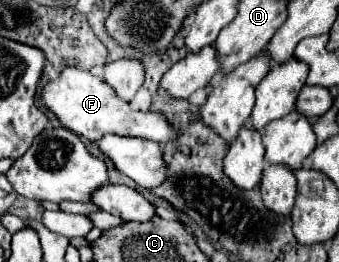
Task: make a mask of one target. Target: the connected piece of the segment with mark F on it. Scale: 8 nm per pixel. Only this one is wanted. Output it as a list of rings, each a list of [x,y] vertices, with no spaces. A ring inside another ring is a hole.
[[[67,66],[57,80],[49,80],[43,86],[41,102],[47,110],[51,110],[61,126],[79,134],[87,140],[97,140],[103,134],[117,134],[117,136],[139,136],[153,142],[169,142],[175,140],[173,126],[165,120],[163,114],[157,112],[133,112],[129,104],[115,96],[115,92],[97,76],[87,70],[79,70],[75,66]]]

